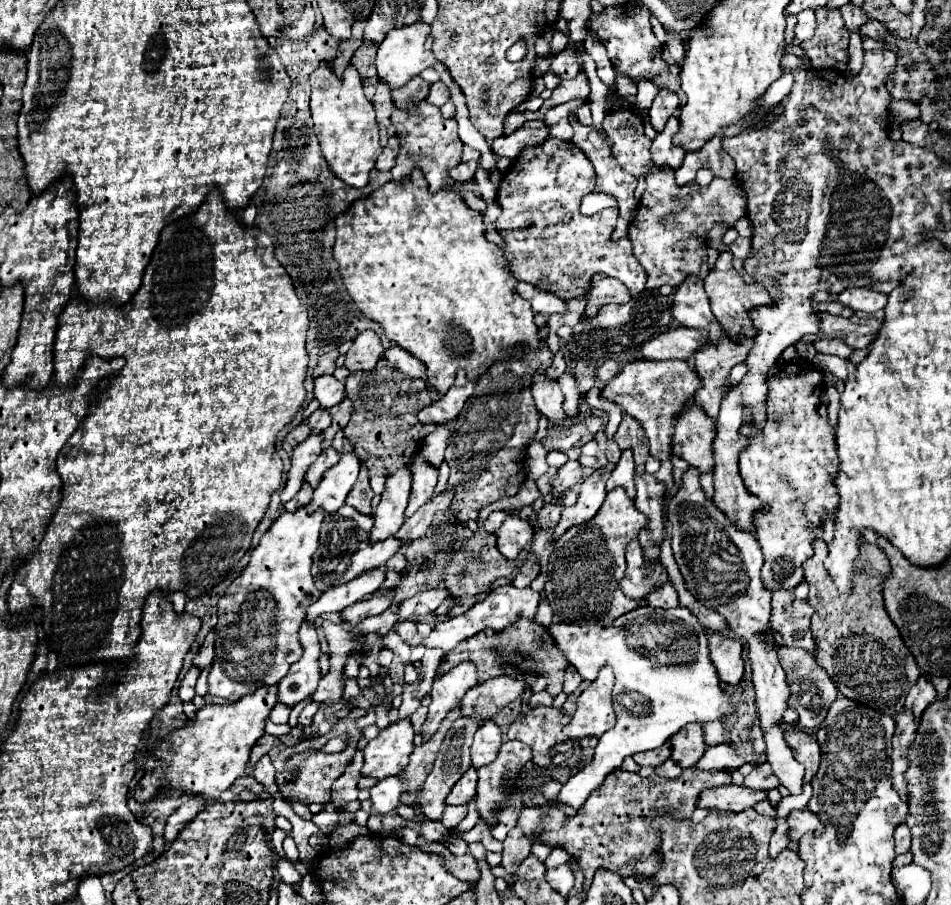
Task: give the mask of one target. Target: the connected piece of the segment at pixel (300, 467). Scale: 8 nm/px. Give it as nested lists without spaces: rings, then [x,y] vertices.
[[[316,432],[316,434],[308,434],[308,438],[304,442],[294,446],[292,458],[290,458],[292,468],[288,472],[288,480],[286,480],[286,486],[284,486],[282,496],[280,496],[282,502],[288,502],[296,496],[296,492],[300,490],[300,484],[304,480],[304,472],[316,460],[316,456],[322,452],[322,442],[324,442],[322,432]]]

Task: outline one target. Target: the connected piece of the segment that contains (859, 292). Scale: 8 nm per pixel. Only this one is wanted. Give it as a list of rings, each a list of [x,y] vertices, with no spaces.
[[[846,288],[844,292],[838,294],[838,302],[844,304],[846,308],[852,308],[854,312],[866,312],[872,314],[876,310],[882,310],[886,304],[888,296],[874,292],[870,288]]]

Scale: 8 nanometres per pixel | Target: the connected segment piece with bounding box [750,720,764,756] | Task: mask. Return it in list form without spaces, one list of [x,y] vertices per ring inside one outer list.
[[[756,720],[754,726],[752,726],[752,734],[750,734],[750,738],[752,738],[752,742],[754,742],[754,750],[756,750],[756,754],[758,754],[758,756],[764,754],[764,738],[760,736],[760,722],[758,722],[758,720]]]

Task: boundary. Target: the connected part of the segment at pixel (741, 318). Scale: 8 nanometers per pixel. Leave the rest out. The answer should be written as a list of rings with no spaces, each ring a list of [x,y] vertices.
[[[722,252],[714,264],[714,268],[708,272],[708,276],[704,278],[704,290],[710,298],[710,306],[712,306],[712,314],[716,316],[716,320],[720,322],[722,330],[728,332],[728,336],[748,336],[752,338],[756,332],[752,328],[752,320],[748,320],[748,310],[754,306],[762,306],[762,304],[772,304],[770,294],[766,292],[766,288],[758,282],[748,282],[744,276],[740,276],[734,268],[734,256],[732,252]]]

